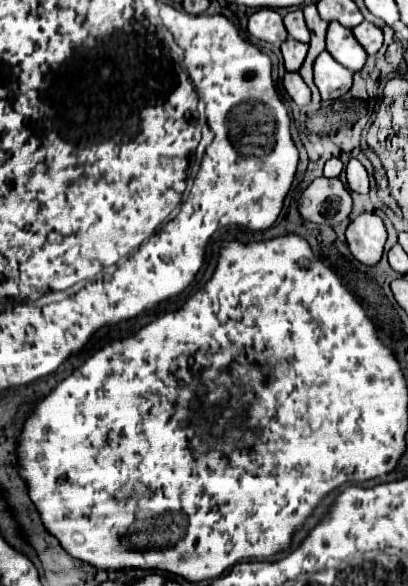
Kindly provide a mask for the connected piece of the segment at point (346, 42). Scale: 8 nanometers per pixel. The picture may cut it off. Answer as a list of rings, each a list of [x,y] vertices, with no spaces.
[[[330,22],[326,36],[326,50],[332,54],[336,62],[346,66],[352,72],[360,72],[366,64],[366,50],[354,38],[352,30],[340,26],[338,22]]]

